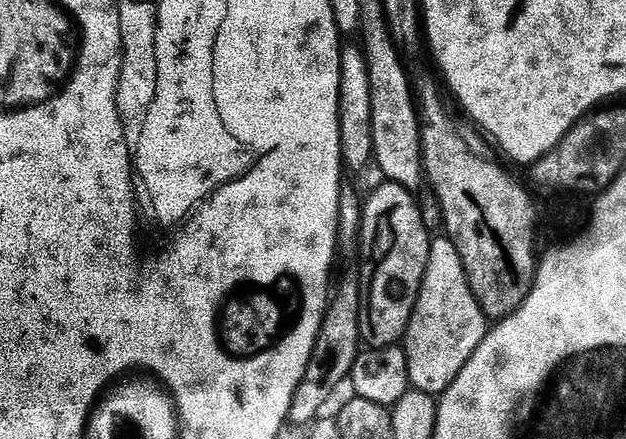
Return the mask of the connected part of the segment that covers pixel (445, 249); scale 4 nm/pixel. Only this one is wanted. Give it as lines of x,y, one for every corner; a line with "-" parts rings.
447,235
435,237
430,246
430,258
426,266
426,274
420,283
420,296
416,299
414,314
410,318
408,332
404,335
402,347
408,356
408,369
412,379
411,387
418,392
428,392
431,396
439,397
458,378
462,366
474,354
474,350
484,341
484,335
490,327
480,303
474,298
470,282
466,278
466,270
462,266
462,258
448,240

